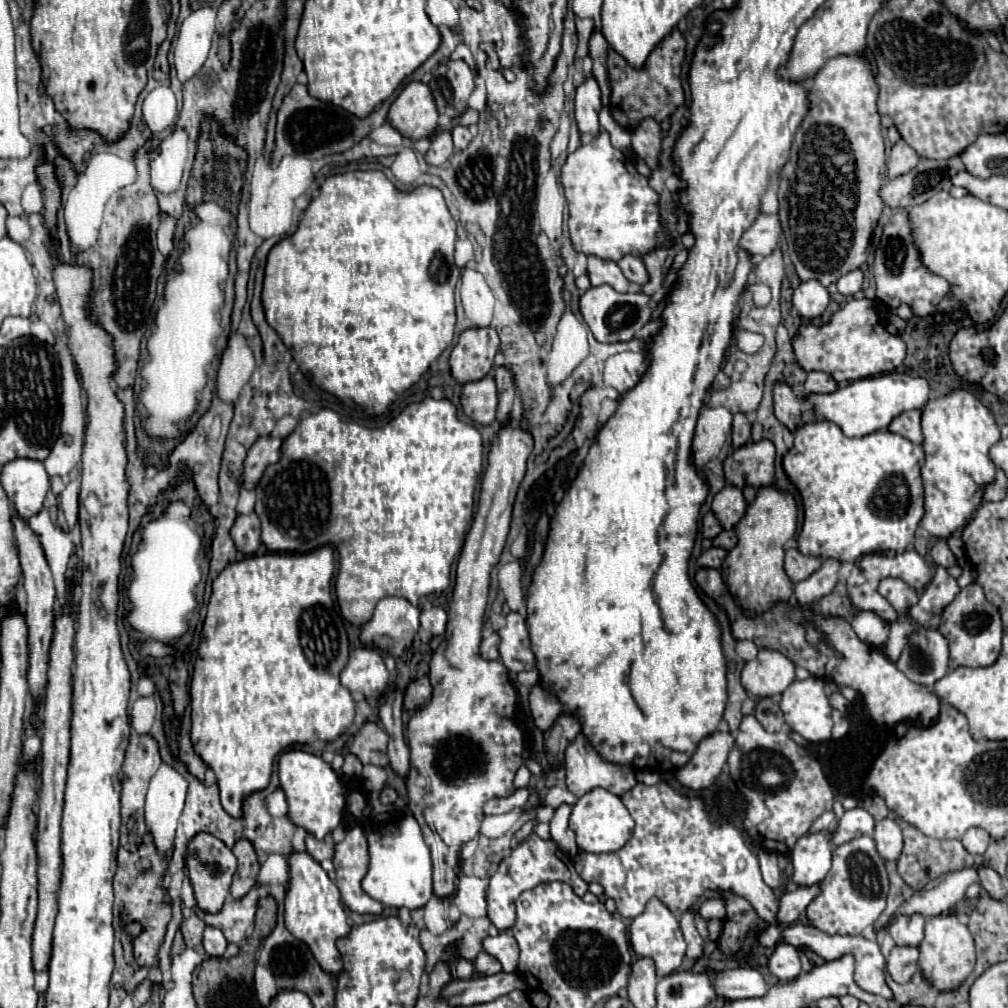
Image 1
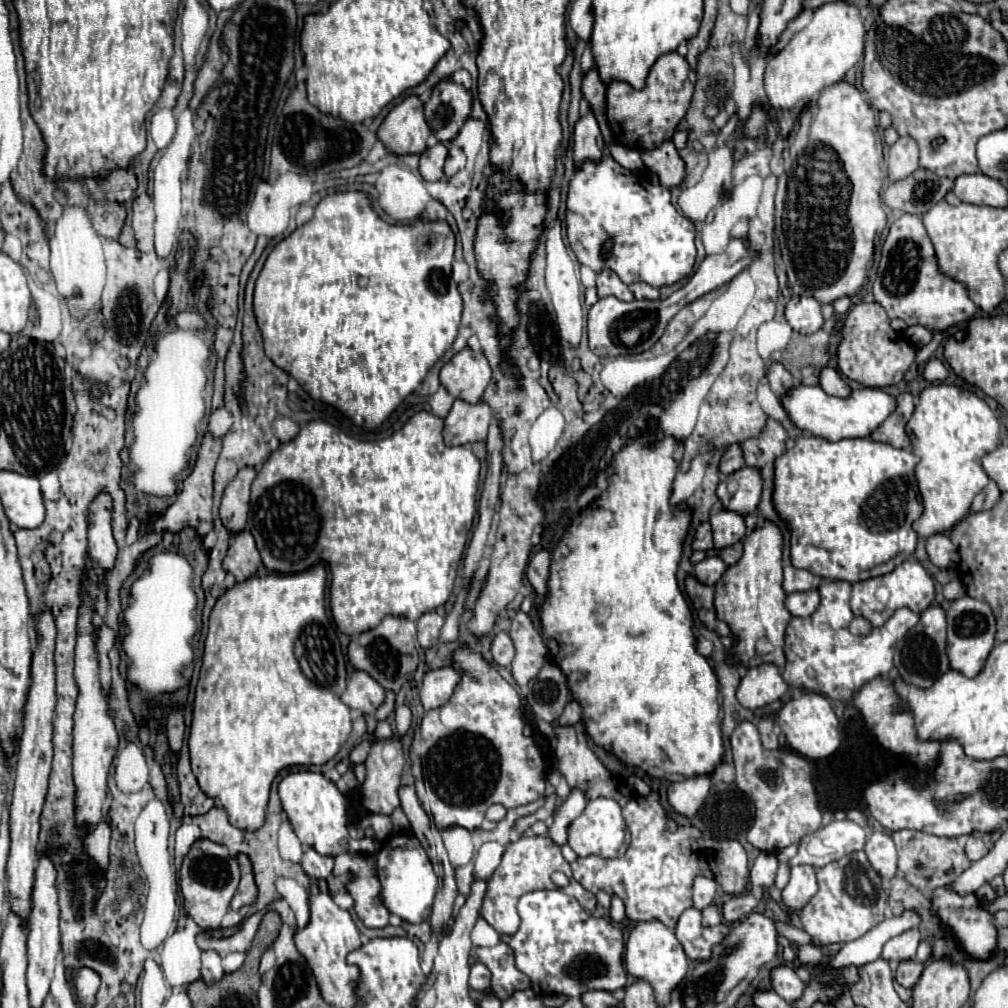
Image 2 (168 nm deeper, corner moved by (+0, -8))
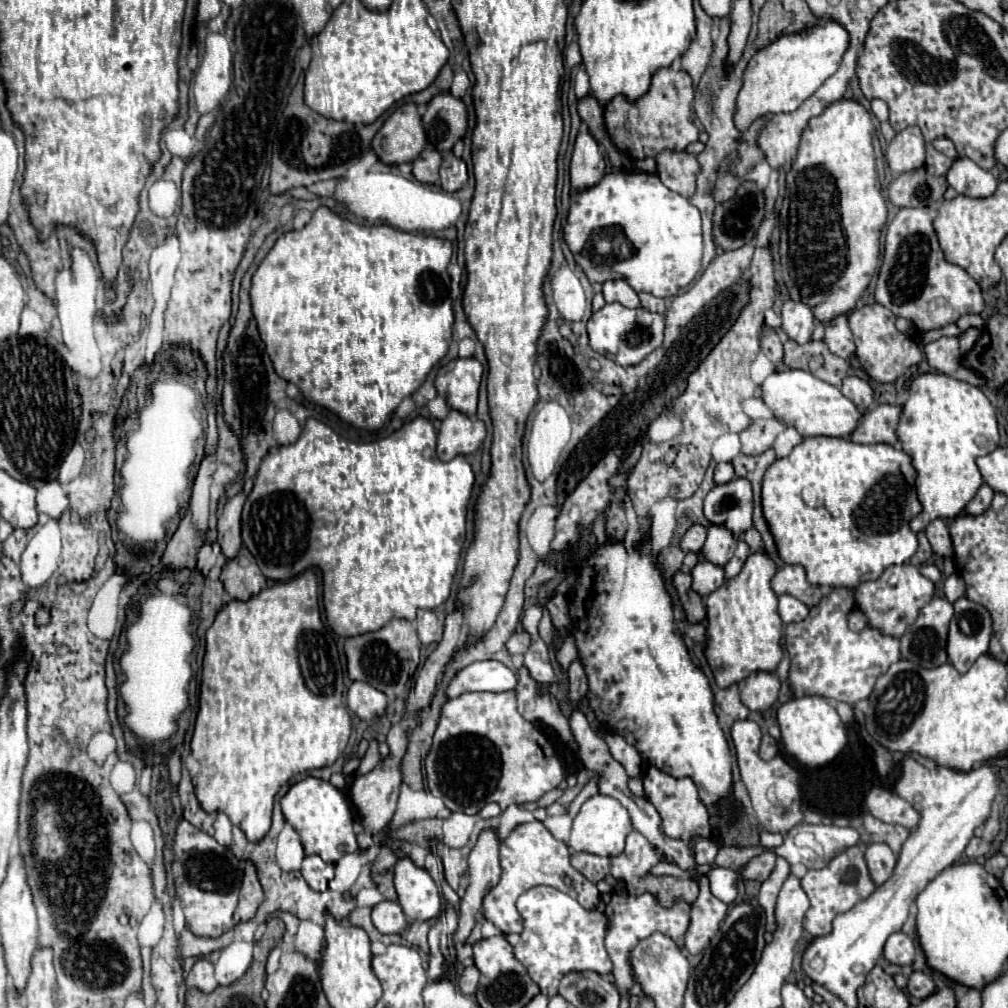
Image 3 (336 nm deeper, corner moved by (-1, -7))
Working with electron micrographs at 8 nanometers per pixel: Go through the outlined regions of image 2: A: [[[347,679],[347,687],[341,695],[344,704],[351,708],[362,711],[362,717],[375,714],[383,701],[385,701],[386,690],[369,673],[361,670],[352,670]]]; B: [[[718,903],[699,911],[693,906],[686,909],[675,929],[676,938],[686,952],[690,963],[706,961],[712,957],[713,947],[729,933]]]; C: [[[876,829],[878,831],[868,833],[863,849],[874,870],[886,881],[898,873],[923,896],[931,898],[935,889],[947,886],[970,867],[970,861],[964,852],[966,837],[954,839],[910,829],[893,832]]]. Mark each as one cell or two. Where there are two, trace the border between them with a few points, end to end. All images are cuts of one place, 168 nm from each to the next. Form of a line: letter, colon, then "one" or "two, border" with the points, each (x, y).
A: one
B: two, border (701, 911), (701, 919), (704, 925), (709, 926), (723, 923)
C: two, border (891, 832), (890, 836), (896, 847), (896, 870), (898, 872)

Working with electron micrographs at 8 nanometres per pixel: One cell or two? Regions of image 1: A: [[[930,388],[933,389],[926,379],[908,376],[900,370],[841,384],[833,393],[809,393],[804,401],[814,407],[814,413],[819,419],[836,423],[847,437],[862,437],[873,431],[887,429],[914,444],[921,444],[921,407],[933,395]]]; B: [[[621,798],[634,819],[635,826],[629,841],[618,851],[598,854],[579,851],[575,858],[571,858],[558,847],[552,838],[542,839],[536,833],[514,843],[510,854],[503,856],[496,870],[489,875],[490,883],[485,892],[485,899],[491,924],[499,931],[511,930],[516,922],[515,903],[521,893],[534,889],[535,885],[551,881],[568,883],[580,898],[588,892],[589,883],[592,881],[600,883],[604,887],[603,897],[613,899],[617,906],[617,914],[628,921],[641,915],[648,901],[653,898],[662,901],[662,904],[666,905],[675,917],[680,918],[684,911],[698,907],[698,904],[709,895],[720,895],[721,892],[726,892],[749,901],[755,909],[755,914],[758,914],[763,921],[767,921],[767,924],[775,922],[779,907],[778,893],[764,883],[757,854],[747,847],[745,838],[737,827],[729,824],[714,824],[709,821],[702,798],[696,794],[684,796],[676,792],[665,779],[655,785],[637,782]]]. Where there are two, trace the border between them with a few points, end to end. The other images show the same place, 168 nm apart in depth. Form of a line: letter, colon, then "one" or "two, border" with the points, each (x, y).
A: two, border (920, 410), (911, 408), (900, 412), (887, 425), (887, 428)
B: two, border (573, 858), (573, 869), (588, 883)

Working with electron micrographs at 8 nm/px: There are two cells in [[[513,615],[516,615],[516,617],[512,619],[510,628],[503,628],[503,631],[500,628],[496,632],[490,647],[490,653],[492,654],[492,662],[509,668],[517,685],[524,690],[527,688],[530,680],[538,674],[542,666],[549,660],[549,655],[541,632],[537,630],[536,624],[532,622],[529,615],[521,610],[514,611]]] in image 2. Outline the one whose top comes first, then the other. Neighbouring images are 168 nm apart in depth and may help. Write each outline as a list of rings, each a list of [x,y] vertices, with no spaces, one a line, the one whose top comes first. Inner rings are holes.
[[[521,610],[514,611],[513,615],[516,617],[512,619],[510,628],[506,629],[515,647],[515,656],[509,670],[517,685],[524,690],[549,660],[549,655],[541,632],[529,615]]]
[[[502,628],[496,632],[490,647],[492,662],[497,663],[499,666],[510,668],[515,656],[515,647],[506,629],[501,630]]]

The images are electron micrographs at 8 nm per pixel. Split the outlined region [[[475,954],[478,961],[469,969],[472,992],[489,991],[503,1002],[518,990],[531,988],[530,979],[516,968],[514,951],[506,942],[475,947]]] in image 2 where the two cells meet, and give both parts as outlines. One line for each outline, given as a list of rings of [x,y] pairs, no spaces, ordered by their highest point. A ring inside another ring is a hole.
[[[506,942],[490,947],[475,947],[479,963],[490,970],[491,985],[489,992],[499,997],[501,1002],[518,990],[531,988],[530,979],[515,965],[514,951]]]
[[[479,961],[472,964],[469,969],[469,984],[472,992],[481,991],[483,994],[490,990],[491,974],[486,965],[479,963]]]

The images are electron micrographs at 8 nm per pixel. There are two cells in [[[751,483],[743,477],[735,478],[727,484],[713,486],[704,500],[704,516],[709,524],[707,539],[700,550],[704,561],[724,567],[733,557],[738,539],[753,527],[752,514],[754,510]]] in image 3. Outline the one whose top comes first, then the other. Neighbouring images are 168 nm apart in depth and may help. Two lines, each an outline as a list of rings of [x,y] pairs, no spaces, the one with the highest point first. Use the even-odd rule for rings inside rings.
[[[743,477],[713,486],[704,500],[704,516],[709,525],[723,526],[740,539],[753,527],[751,483]]]
[[[709,525],[707,539],[703,549],[700,550],[704,561],[724,567],[733,557],[738,538],[723,526]]]

